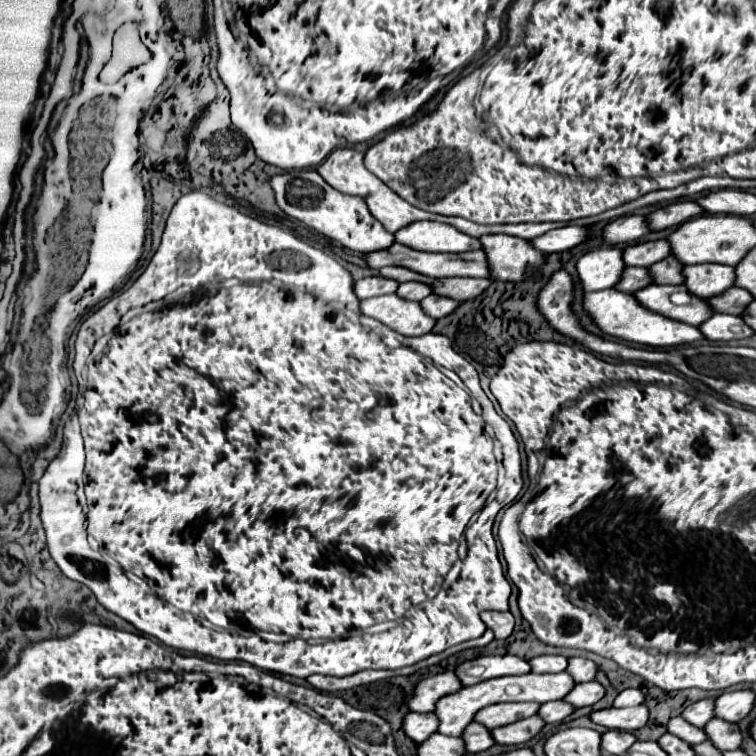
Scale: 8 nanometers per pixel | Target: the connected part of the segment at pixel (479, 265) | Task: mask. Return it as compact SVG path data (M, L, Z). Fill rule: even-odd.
M392 244L392 248L366 254L364 260L366 260L366 266L372 270L380 270L384 266L404 266L408 270L414 270L414 272L430 276L430 278L450 278L450 276L490 278L488 262L486 262L486 256L482 250L470 250L470 252L462 252L462 254L430 254L430 252L412 250L412 248L402 246L402 244Z

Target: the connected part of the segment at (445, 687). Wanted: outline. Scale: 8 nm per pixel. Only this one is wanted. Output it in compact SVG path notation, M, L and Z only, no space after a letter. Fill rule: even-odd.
M450 670L432 674L416 684L412 696L408 698L408 708L412 712L434 712L434 704L438 698L456 692L460 688L462 684L458 682L456 674Z

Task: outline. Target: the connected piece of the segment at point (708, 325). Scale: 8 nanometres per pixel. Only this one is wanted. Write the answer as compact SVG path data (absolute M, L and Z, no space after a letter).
M712 314L708 320L704 320L704 324L700 324L698 330L706 340L712 342L740 340L754 334L754 330L746 326L740 316L730 316L730 314Z

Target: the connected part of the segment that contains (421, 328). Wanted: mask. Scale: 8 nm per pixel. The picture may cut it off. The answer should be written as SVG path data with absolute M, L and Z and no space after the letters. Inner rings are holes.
M396 294L376 296L360 302L360 314L370 316L404 336L420 336L432 330L434 318L426 316L418 302L402 300Z

